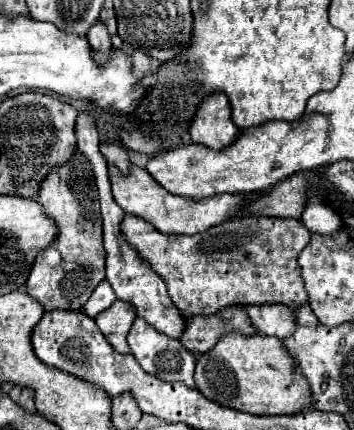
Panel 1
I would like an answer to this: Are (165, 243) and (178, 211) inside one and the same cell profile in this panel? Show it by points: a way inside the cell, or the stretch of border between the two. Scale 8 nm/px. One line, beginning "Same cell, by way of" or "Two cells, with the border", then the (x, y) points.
Two cells, with the border (126, 214), (142, 218), (163, 234), (180, 235), (193, 235), (204, 232), (211, 228), (211, 226), (222, 224), (241, 214)

